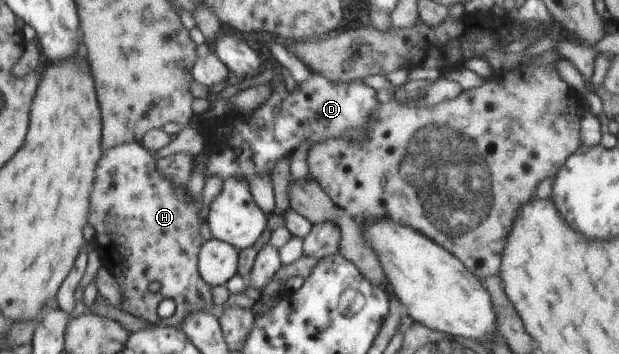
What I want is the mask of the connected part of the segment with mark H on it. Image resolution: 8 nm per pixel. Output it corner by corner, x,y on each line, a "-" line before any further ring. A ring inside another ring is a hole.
131,142
120,145
112,150
104,151
100,159
100,169
97,171
95,188
91,194
91,216
89,223
95,229
95,237
110,255
108,263
112,263
110,271
118,279
123,297
122,309
128,314
141,318
154,326
168,326
181,328
188,315
200,310
212,310
216,305
216,289
204,282
199,273
199,249
203,248
204,233
204,205
201,201
192,202
187,193
187,187
176,186
170,178
164,178
159,173
158,161
154,153
147,149
142,142
-
158,281
160,289
156,293
150,291
150,283
-
164,299
171,299
177,305
172,317
162,319
158,315
158,305

